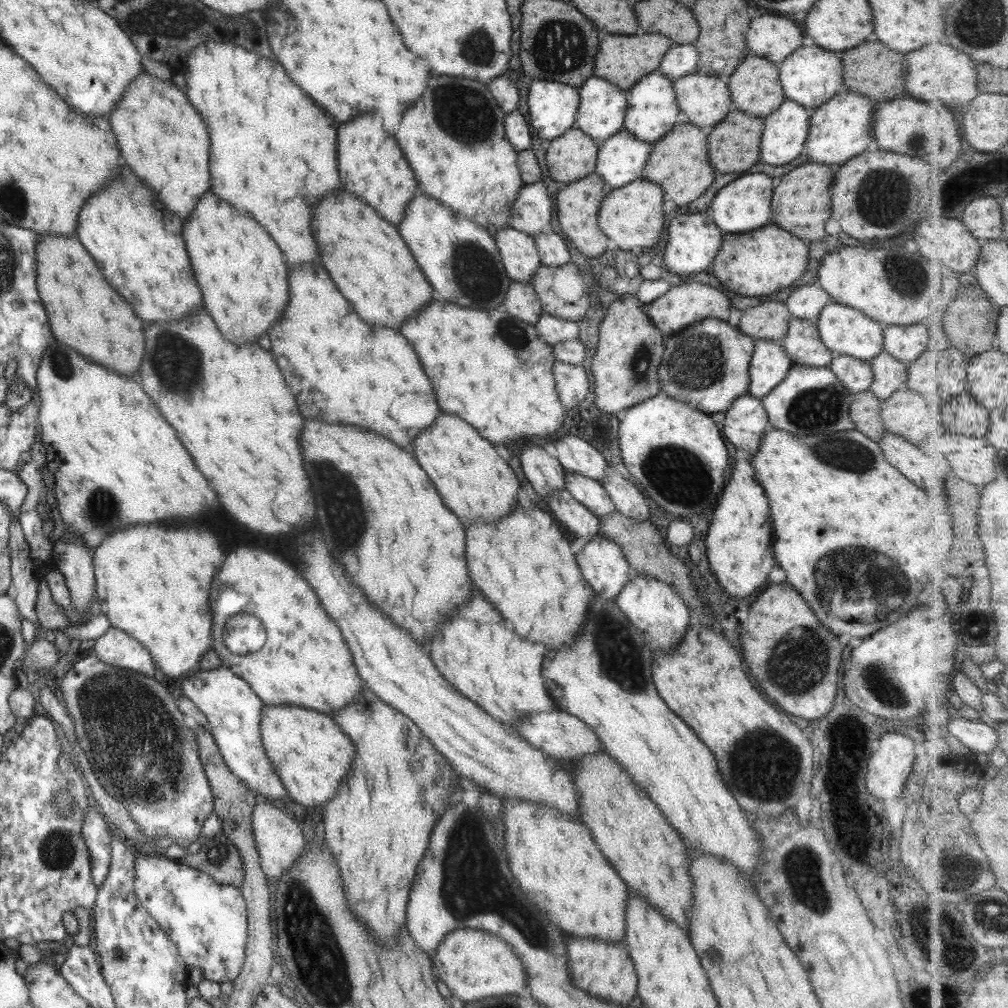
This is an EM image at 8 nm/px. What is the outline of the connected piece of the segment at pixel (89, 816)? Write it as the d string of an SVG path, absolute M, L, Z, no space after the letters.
M87 805L87 813L83 817L81 836L90 857L91 883L97 890L110 866L111 833L107 821L94 805Z

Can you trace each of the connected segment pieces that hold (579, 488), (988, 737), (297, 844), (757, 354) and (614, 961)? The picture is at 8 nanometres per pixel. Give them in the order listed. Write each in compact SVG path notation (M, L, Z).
M565 470L563 476L565 477L564 489L585 509L593 513L593 516L609 516L617 512L607 491L599 482Z
M957 716L950 725L950 732L964 747L985 755L998 749L1000 743L996 724L982 716L977 720Z
M265 801L253 804L251 831L253 831L255 849L259 857L259 866L265 878L271 882L277 880L285 870L289 870L293 860L301 857L306 848L307 832L297 826L297 822L285 812L285 809L275 808Z
M767 340L754 341L749 360L747 394L758 399L769 394L785 378L792 365L781 344Z
M571 937L566 939L566 954L567 968L574 988L591 996L597 996L607 1004L627 1007L627 1003L636 994L637 975L623 941Z

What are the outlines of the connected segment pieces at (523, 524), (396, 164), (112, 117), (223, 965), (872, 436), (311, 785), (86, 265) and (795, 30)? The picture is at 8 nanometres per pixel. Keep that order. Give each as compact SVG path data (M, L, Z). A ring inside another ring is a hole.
M519 504L513 507L511 513L501 516L497 522L483 524L479 520L471 520L464 526L465 562L469 572L467 576L481 592L481 596L501 614L501 618L513 624L517 636L541 642L545 650L573 644L573 638L579 634L581 624L585 622L585 612L594 590L581 576L574 555L569 549L569 542L563 536L558 522L554 522L551 515L536 506L532 510Z
M365 114L337 128L337 168L343 188L381 214L385 222L399 224L405 204L418 192L417 182L407 166L395 138L381 130L379 114Z
M144 69L129 80L121 100L106 115L125 164L143 180L157 200L180 220L188 220L189 212L199 196L209 189L209 138L205 124L185 94L171 80L157 80Z
M142 850L134 860L133 894L149 916L152 916L165 935L176 946L179 956L187 967L199 967L203 978L221 985L231 983L244 963L246 943L246 908L241 891L233 885L217 884L209 875L185 864L166 859L161 854Z
M870 390L855 393L849 402L849 418L853 428L865 434L869 440L879 440L883 436L883 423L879 416L880 400Z
M289 704L261 706L259 722L261 743L286 794L301 806L324 806L340 788L349 764L353 760L354 745L332 720L331 716Z
M38 235L37 288L52 336L85 360L120 376L135 376L143 358L143 322L103 280L91 256L75 237Z
M755 14L751 15L748 28L744 32L744 41L747 44L747 52L753 56L761 56L769 62L781 64L781 60L785 60L785 56L789 56L793 50L797 50L801 46L801 30L793 22L779 18L779 16L759 16L755 18Z

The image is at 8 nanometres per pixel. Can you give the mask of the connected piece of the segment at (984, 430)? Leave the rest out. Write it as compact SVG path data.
M967 393L950 397L945 406L945 426L955 432L955 404L957 404L957 434L987 436L990 429L990 410Z

